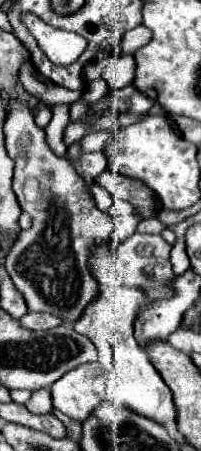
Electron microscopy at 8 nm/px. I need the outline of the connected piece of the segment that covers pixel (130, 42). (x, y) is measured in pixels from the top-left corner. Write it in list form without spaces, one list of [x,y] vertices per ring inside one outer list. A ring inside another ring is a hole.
[[[142,24],[142,26],[138,26],[138,28],[130,30],[130,32],[124,36],[122,50],[124,50],[124,52],[128,52],[128,54],[134,54],[138,48],[142,48],[146,42],[150,42],[150,38],[152,38],[150,28],[146,28],[146,26]],[[126,48],[130,48],[130,50],[126,50]]]

